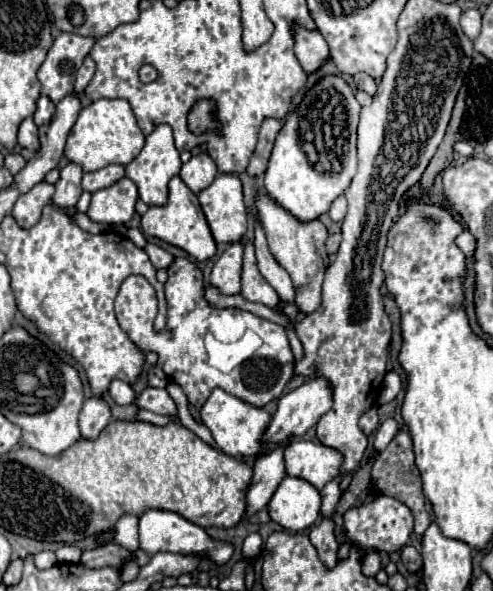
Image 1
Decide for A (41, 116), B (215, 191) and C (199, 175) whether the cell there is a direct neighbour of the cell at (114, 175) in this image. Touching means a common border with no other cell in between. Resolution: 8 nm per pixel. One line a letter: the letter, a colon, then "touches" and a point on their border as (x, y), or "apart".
A: apart
B: apart
C: apart

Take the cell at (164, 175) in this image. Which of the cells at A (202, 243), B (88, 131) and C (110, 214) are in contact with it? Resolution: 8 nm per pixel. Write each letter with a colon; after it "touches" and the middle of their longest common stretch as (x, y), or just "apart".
A: touches (168, 193)
B: touches (138, 153)
C: touches (133, 183)

